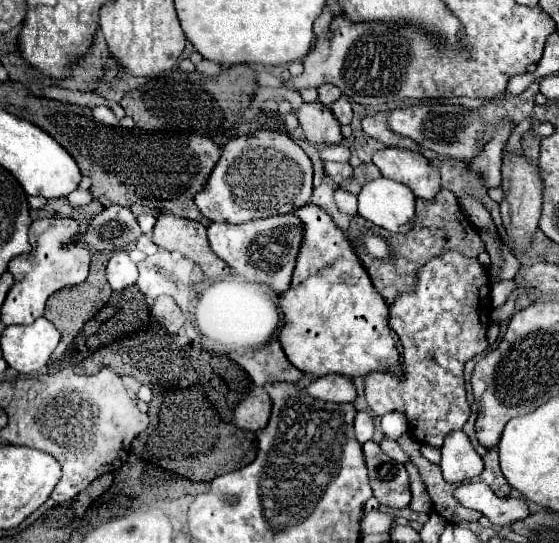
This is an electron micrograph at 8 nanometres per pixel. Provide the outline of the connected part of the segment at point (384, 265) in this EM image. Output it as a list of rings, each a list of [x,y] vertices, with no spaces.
[[[444,188],[432,200],[416,198],[416,222],[414,222],[414,230],[410,234],[392,236],[390,232],[378,228],[376,224],[368,222],[366,218],[356,216],[350,224],[348,238],[350,238],[356,254],[360,256],[362,264],[366,266],[376,290],[384,296],[388,306],[392,306],[392,302],[400,294],[414,290],[418,270],[434,256],[440,256],[446,250],[458,250],[466,258],[476,258],[484,250],[484,242],[480,240],[478,230],[462,214],[458,200],[454,200],[454,194]]]

